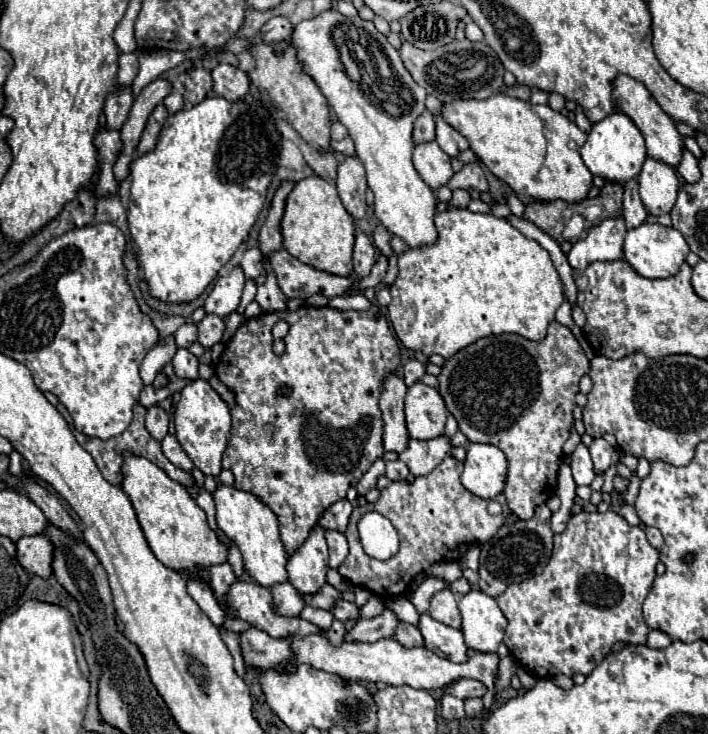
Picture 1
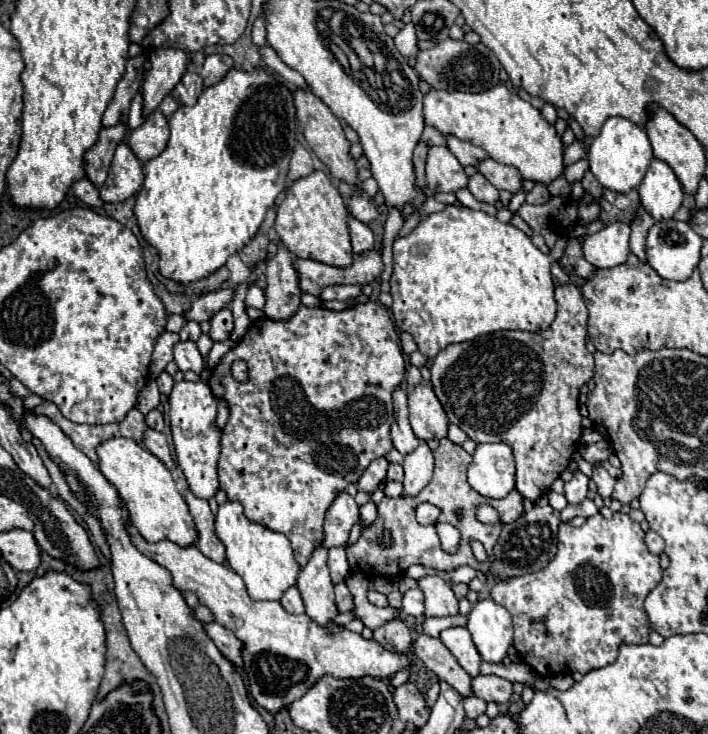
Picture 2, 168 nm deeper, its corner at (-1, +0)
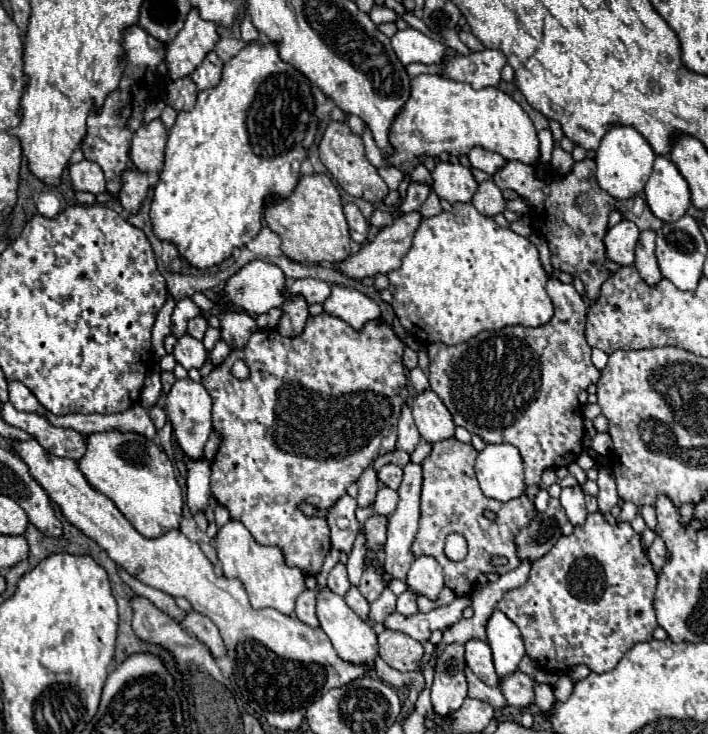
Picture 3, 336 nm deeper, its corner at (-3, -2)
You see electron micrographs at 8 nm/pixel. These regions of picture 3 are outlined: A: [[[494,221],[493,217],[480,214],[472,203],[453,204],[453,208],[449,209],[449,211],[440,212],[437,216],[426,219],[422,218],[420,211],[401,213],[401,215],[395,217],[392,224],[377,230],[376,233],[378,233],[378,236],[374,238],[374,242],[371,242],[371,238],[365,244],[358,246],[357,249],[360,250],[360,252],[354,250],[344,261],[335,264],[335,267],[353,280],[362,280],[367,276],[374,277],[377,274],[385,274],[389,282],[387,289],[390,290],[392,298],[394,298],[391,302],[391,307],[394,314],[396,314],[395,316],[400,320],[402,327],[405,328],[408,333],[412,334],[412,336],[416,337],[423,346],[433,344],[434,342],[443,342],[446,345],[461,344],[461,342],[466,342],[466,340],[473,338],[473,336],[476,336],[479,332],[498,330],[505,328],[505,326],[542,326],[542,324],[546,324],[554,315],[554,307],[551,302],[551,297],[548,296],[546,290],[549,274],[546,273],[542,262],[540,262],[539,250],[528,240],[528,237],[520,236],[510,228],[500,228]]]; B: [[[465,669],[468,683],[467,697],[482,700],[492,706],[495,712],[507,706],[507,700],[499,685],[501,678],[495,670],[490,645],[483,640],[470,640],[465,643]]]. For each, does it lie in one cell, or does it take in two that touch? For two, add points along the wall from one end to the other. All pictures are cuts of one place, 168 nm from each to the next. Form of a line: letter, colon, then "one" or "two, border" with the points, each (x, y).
A: two, border (423, 219), (413, 233), (410, 246), (401, 258), (401, 262), (396, 268), (385, 274)
B: two, border (467, 668), (469, 667), (485, 683), (498, 687)

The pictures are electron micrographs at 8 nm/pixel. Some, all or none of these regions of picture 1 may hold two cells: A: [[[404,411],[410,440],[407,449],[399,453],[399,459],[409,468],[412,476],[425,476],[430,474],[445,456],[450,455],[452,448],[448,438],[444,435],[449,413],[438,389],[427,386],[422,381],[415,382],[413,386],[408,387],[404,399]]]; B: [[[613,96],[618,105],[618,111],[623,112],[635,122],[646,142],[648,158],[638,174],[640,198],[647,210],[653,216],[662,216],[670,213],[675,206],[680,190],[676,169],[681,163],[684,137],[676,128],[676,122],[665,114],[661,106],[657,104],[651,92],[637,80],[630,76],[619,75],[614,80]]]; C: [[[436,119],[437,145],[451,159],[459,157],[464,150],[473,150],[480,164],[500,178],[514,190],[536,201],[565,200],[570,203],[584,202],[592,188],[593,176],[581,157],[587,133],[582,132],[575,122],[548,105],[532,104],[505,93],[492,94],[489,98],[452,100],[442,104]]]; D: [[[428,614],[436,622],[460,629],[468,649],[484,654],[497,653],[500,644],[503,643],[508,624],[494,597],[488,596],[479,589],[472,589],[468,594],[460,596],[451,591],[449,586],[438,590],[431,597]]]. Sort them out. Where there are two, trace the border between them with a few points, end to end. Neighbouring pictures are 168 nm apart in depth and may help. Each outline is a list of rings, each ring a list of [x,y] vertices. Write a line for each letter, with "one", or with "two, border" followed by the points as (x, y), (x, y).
A: two, border (443, 435), (441, 434), (430, 439), (410, 439)
B: two, border (648, 157), (650, 156), (662, 161), (675, 169)
C: two, border (440, 114), (445, 121), (452, 125), (466, 139), (470, 148)
D: two, border (457, 596), (457, 606), (461, 619), (460, 628)

